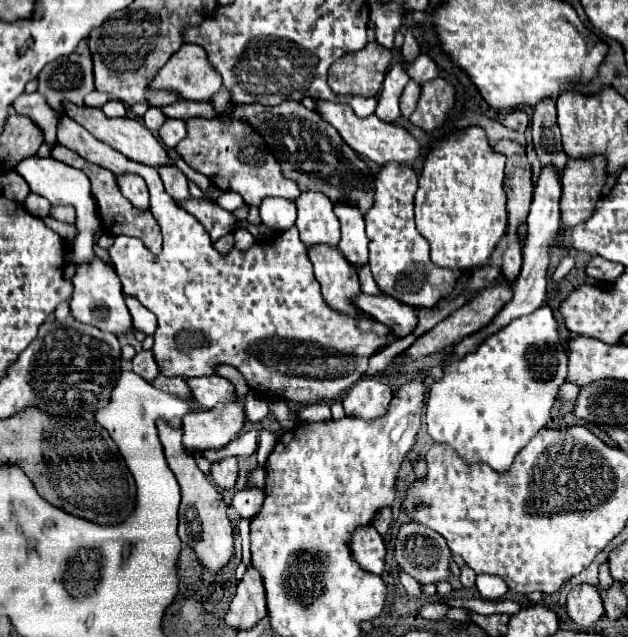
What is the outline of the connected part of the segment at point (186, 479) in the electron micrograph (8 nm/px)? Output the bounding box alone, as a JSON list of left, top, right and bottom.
[157,419,233,573]

